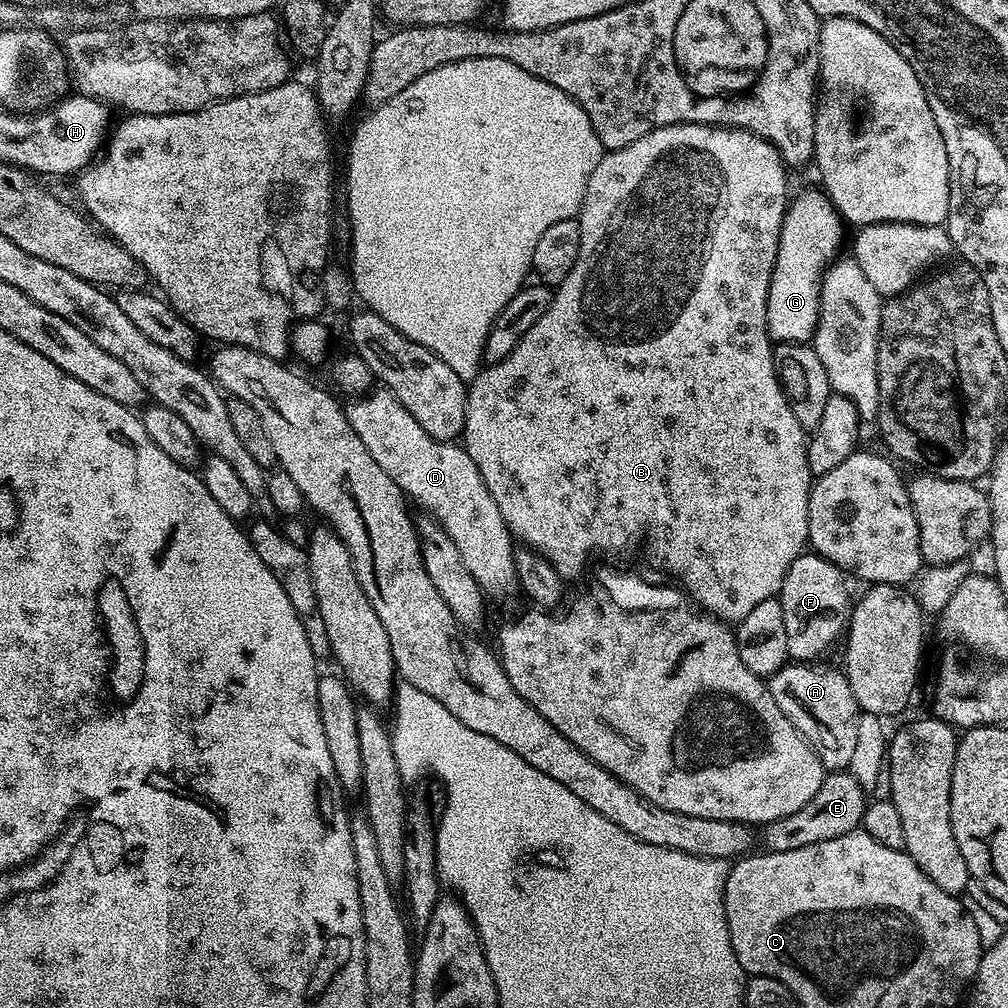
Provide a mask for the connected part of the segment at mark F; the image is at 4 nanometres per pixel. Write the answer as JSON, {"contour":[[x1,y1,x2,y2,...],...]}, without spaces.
{"contour":[[802,554,786,570,778,599,782,618,786,618,786,646,788,655,796,662,812,662,836,639,841,639,850,619,850,599,844,585,845,573,835,568,829,560,815,554]]}

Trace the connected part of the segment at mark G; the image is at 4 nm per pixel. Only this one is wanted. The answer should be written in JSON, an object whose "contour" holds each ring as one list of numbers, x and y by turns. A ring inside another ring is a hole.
{"contour":[[823,191,804,192,793,199,784,213,776,265,772,271,772,281,768,291,768,334,773,341,781,344,807,344,816,335,816,323,820,317,820,282,825,271,841,255,840,243,844,240,845,221,841,220,839,212]]}

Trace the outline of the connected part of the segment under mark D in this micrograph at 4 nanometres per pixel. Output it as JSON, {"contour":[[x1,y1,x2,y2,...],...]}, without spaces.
{"contour":[[372,390,365,395,351,401,352,405,344,408,346,418,362,438,362,446,370,450,370,458,390,474,392,481,400,487,401,492,413,505,421,504,425,513,436,517,439,524,450,534,454,546,458,546,458,554,462,554,462,562,466,562,466,570,474,574,474,582,489,597,517,595,518,581,516,579,516,563,514,562,514,537,509,532,502,514,498,514,498,505,494,498,490,498,490,490,486,490,486,482,482,482,482,474,478,474,478,466,466,454,466,450,459,443,447,440,435,440,414,422,414,414,398,402,387,390]]}

